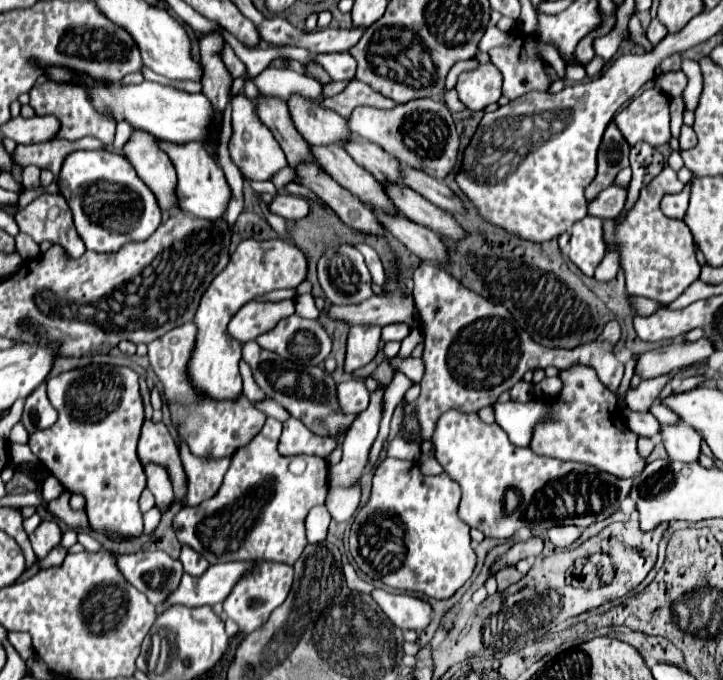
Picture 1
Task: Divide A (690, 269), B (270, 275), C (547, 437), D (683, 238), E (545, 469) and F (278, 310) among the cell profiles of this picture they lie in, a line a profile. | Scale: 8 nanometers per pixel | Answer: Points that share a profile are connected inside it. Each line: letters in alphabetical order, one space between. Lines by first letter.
A D
B
C
E
F

